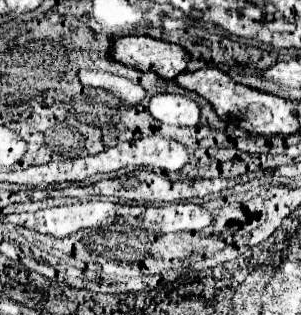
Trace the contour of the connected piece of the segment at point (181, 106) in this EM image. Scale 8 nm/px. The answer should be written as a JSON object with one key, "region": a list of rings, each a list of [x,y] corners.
{"region":[[[158,93],[150,99],[150,113],[166,125],[198,125],[202,107],[188,95]]]}

